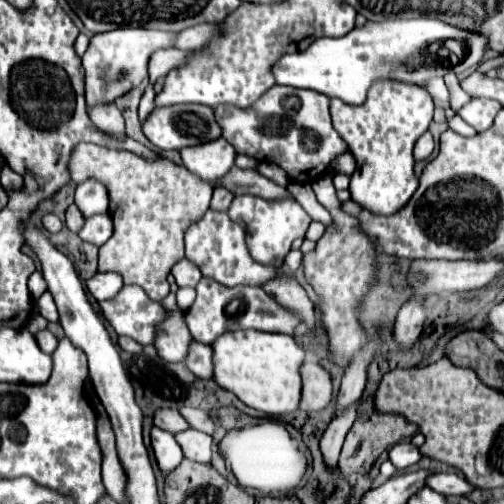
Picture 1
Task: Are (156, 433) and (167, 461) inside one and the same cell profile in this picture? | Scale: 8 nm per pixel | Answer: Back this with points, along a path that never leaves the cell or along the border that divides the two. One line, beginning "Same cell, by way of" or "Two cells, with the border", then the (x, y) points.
Same cell, by way of (169, 453)

